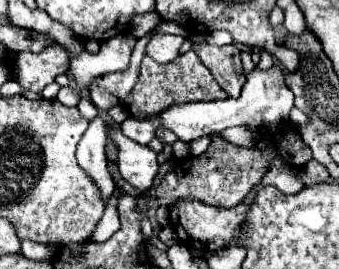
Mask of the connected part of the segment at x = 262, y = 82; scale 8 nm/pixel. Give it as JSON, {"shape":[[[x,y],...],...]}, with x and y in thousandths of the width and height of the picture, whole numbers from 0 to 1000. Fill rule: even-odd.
{"shape":[[[799,249],[788,264],[770,257],[746,257],[729,286],[729,309],[717,316],[717,338],[705,361],[670,361],[658,375],[617,375],[617,383],[540,383],[540,390],[516,390],[516,398],[493,398],[493,413],[475,413],[469,428],[457,428],[457,442],[404,442],[404,435],[375,435],[357,457],[357,487],[363,502],[375,502],[381,517],[434,539],[457,494],[469,480],[499,480],[522,502],[528,524],[540,532],[563,532],[599,502],[628,502],[628,494],[652,494],[670,472],[687,465],[729,465],[740,480],[764,472],[770,457],[817,457],[853,435],[853,413],[864,398],[864,353],[853,338],[853,323],[841,316],[841,271],[823,249]]]}

